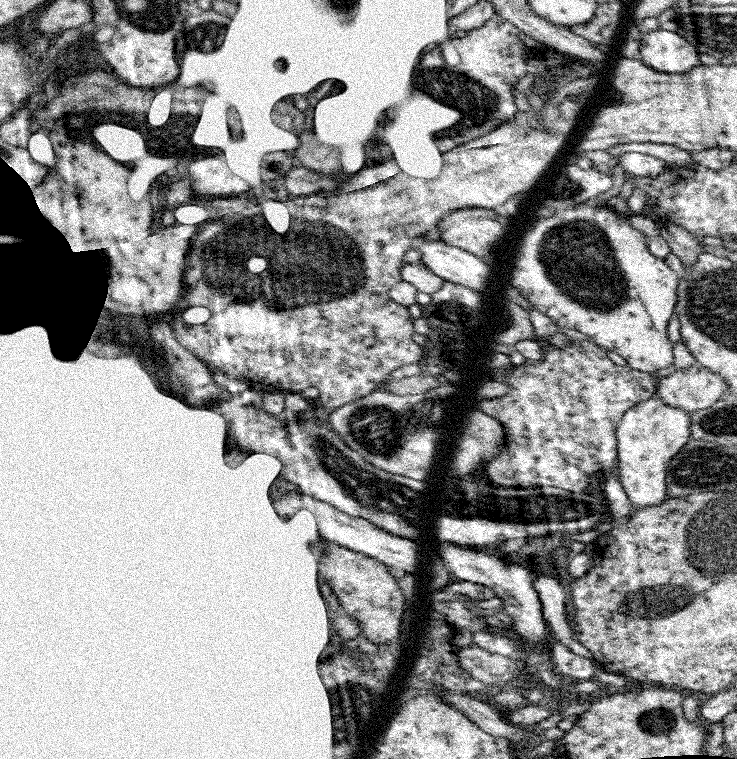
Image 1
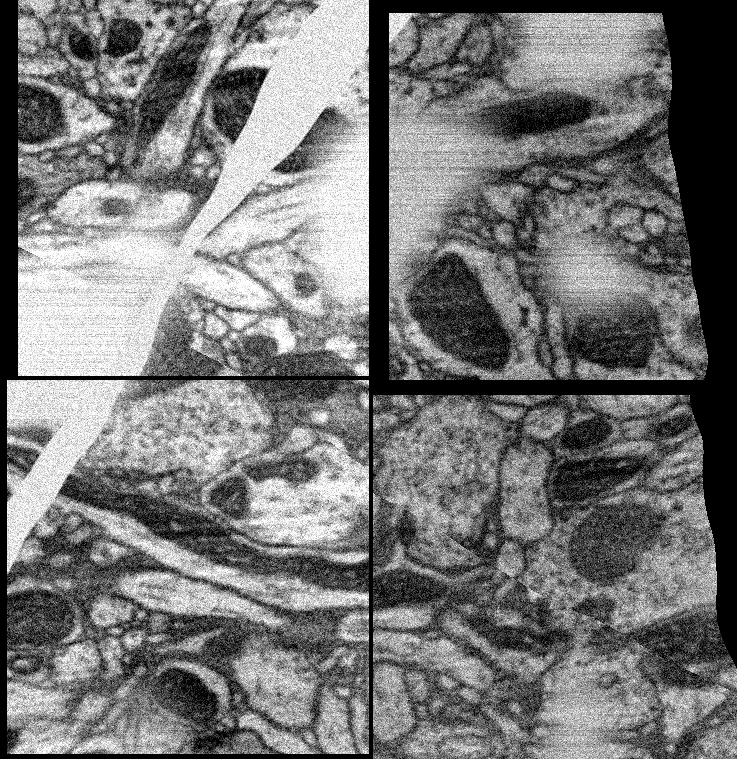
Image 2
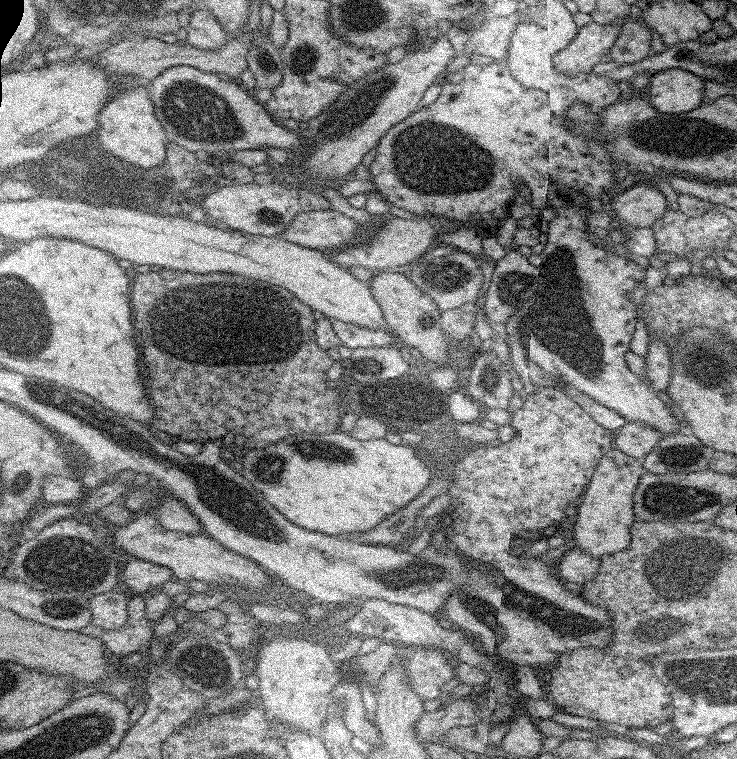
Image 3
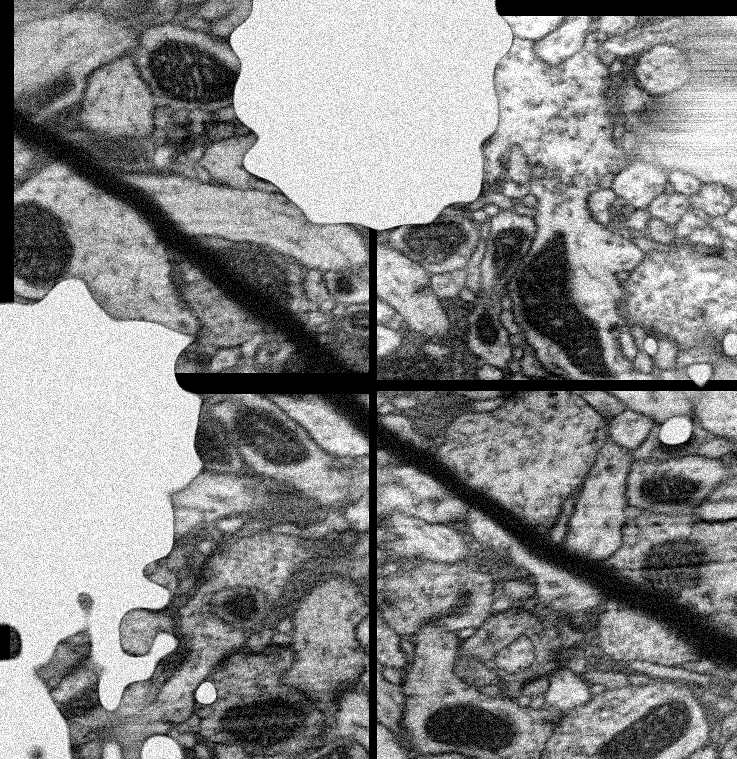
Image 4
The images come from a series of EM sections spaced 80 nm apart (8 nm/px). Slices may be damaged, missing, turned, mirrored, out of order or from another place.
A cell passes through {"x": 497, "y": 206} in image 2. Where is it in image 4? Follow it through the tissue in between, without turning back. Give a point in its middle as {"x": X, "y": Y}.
{"x": 640, "y": 183}

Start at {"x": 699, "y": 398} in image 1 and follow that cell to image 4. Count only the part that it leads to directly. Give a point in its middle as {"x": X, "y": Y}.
{"x": 631, "y": 430}

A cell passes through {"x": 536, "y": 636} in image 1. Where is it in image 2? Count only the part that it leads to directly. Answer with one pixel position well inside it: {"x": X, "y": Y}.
{"x": 442, "y": 655}

